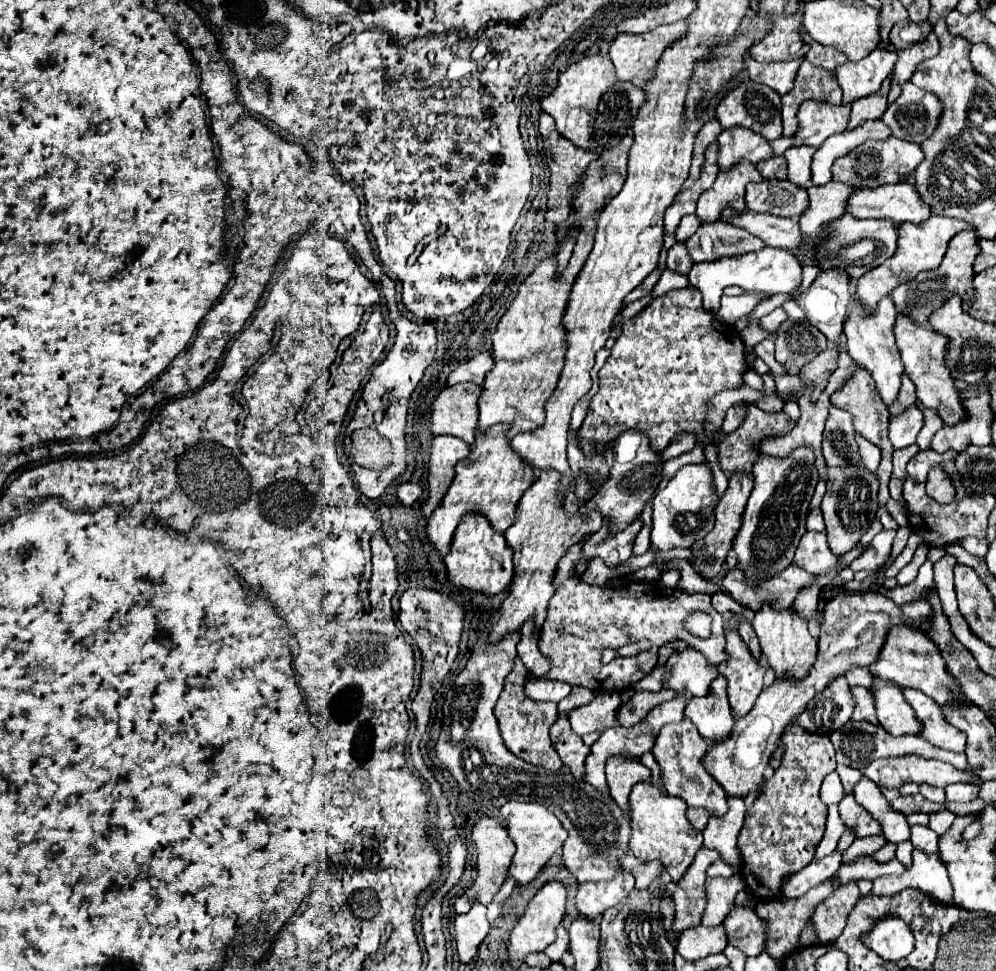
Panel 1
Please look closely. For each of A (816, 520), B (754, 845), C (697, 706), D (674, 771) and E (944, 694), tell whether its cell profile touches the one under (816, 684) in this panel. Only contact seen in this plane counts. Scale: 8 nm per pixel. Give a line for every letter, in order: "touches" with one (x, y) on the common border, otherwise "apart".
A: apart
B: touches (785, 729)
C: touches (727, 736)
D: touches (711, 774)
E: touches (886, 635)

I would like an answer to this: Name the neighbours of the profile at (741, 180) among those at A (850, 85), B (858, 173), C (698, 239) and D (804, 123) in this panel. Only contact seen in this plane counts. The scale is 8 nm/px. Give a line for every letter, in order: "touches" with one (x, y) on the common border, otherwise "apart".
A: apart
B: apart
C: touches (711, 222)
D: apart

